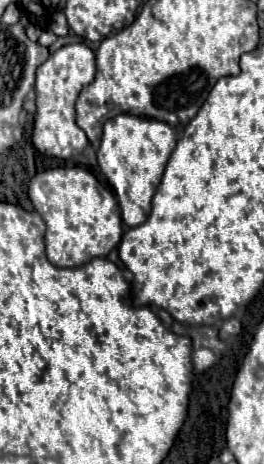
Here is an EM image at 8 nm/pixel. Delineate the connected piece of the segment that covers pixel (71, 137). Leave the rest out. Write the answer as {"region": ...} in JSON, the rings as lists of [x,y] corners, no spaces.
{"region":[[[72,43],[64,45],[58,51],[54,51],[46,63],[42,63],[36,71],[35,92],[36,109],[34,115],[34,147],[40,153],[68,159],[76,153],[82,153],[88,145],[86,133],[76,123],[76,109],[74,103],[82,91],[84,85],[94,81],[96,65],[94,65],[94,52],[84,43]]]}

